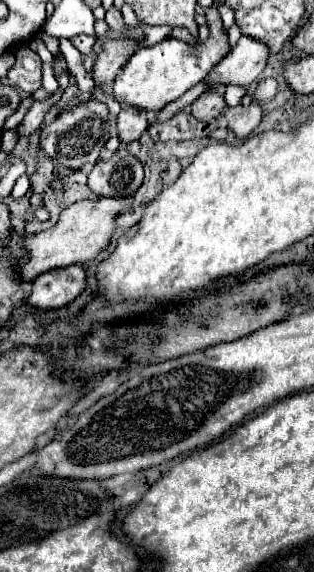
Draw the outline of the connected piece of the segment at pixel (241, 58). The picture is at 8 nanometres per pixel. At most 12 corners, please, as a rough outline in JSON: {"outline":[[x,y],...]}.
{"outline":[[242,36],[204,78],[208,90],[248,88],[268,48]]}

